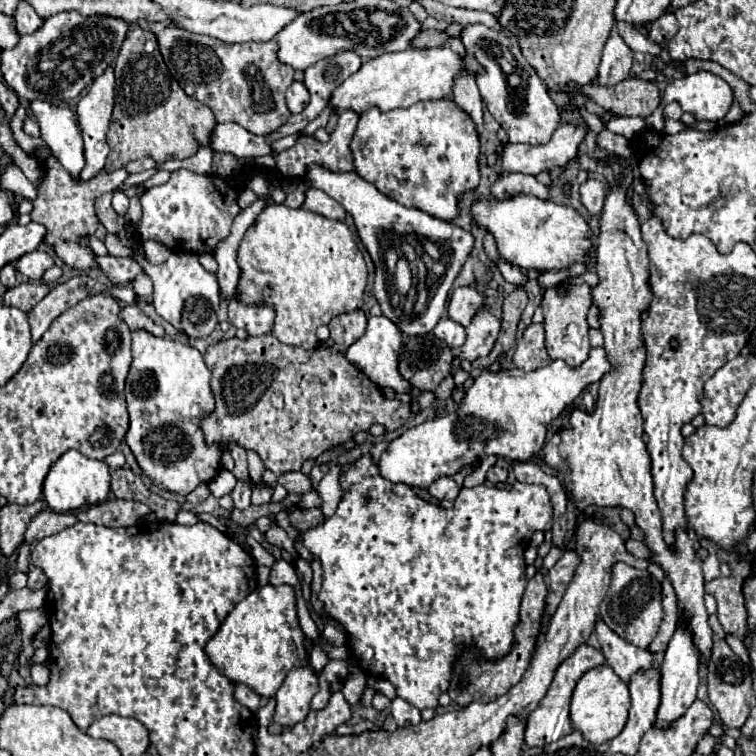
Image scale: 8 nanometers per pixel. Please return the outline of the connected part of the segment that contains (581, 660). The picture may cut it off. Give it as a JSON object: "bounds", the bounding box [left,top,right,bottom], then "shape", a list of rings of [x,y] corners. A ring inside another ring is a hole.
{"bounds":[524,645,604,747],"shape":[[[580,645],[572,657],[568,657],[556,671],[554,681],[548,689],[548,693],[544,695],[544,699],[538,703],[538,707],[528,715],[526,719],[526,733],[524,733],[524,741],[528,747],[544,747],[548,743],[558,741],[560,737],[572,733],[572,721],[570,721],[570,697],[572,691],[578,683],[578,679],[582,677],[582,673],[590,671],[592,667],[598,667],[604,663],[604,657],[598,649],[592,649],[590,645]]]}

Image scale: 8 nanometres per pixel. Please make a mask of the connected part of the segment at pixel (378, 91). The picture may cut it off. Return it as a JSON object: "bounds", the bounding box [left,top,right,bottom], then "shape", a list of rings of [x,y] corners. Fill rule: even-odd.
{"bounds":[328,47,482,115],"shape":[[[436,47],[426,51],[406,49],[398,53],[386,53],[364,61],[354,75],[350,75],[342,85],[334,89],[328,103],[338,115],[342,111],[354,111],[360,115],[370,107],[378,107],[380,111],[392,111],[398,107],[410,107],[418,101],[444,99],[452,95],[452,81],[460,69],[466,69],[470,75],[482,71],[482,67],[472,55],[460,57],[450,47]]]}

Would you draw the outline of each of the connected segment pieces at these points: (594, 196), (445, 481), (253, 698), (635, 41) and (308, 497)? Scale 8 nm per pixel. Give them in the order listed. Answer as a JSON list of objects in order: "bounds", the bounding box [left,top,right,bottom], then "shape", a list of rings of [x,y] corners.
[{"bounds":[580,179,606,215],"shape":[[[588,179],[580,185],[580,197],[582,197],[582,205],[590,215],[600,215],[606,197],[606,187],[596,179]]]},{"bounds":[428,477,460,501],"shape":[[[442,477],[442,479],[438,479],[438,481],[434,481],[434,483],[430,485],[428,493],[430,493],[432,497],[436,497],[438,501],[442,501],[442,499],[454,501],[454,499],[458,497],[458,493],[460,493],[460,487],[452,481],[452,477]]]},{"bounds":[234,685,260,711],"shape":[[[236,685],[234,699],[238,699],[238,703],[248,707],[250,711],[258,711],[258,707],[260,707],[260,697],[246,685]]]},{"bounds":[618,23,662,55],"shape":[[[618,23],[618,33],[622,35],[622,39],[626,41],[626,45],[632,51],[640,51],[640,53],[650,53],[650,55],[660,55],[662,47],[658,43],[650,43],[648,37],[644,37],[640,31],[636,31],[634,27],[630,27],[628,23]]]},{"bounds":[299,491,321,509],"shape":[[[311,491],[303,494],[299,506],[303,509],[319,508],[321,506],[321,499],[316,491]]]}]

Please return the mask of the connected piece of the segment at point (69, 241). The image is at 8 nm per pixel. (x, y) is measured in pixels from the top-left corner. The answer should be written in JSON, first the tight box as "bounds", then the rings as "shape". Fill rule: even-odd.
{"bounds":[30,155,128,271],"shape":[[[48,155],[46,159],[40,159],[40,165],[44,169],[44,177],[38,185],[38,197],[32,201],[34,209],[30,213],[30,219],[36,223],[42,223],[46,227],[44,243],[54,249],[56,257],[66,263],[70,269],[78,271],[90,271],[96,269],[96,253],[88,245],[88,237],[94,235],[96,227],[100,225],[96,211],[94,211],[94,201],[102,193],[114,191],[128,179],[128,171],[125,167],[107,172],[102,169],[94,179],[87,182],[76,181],[60,163],[54,159],[54,155]]]}

